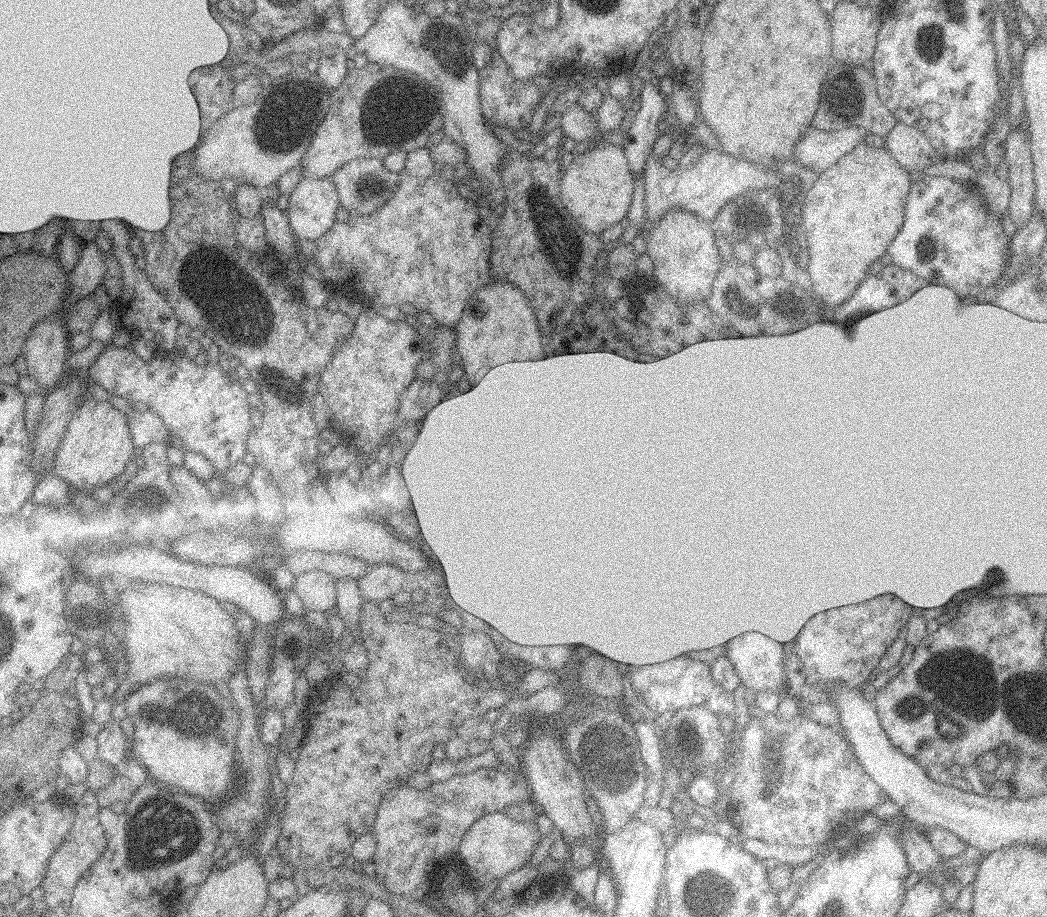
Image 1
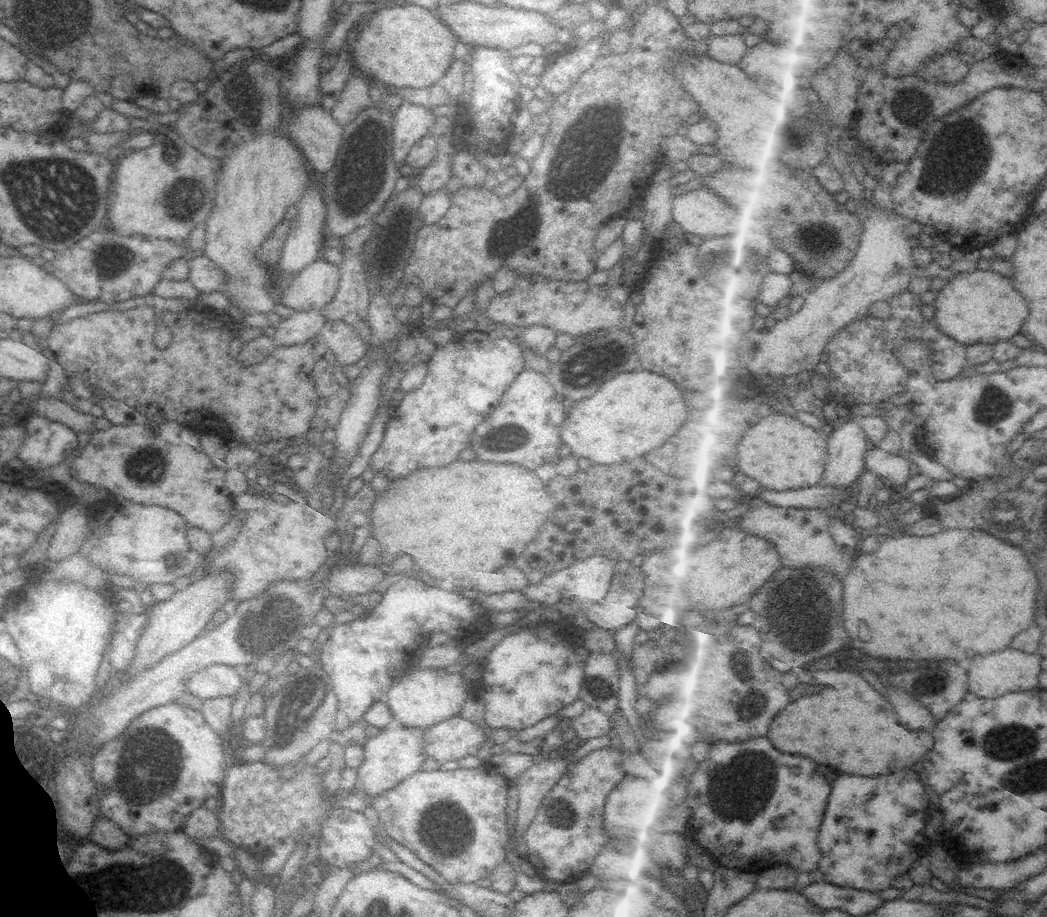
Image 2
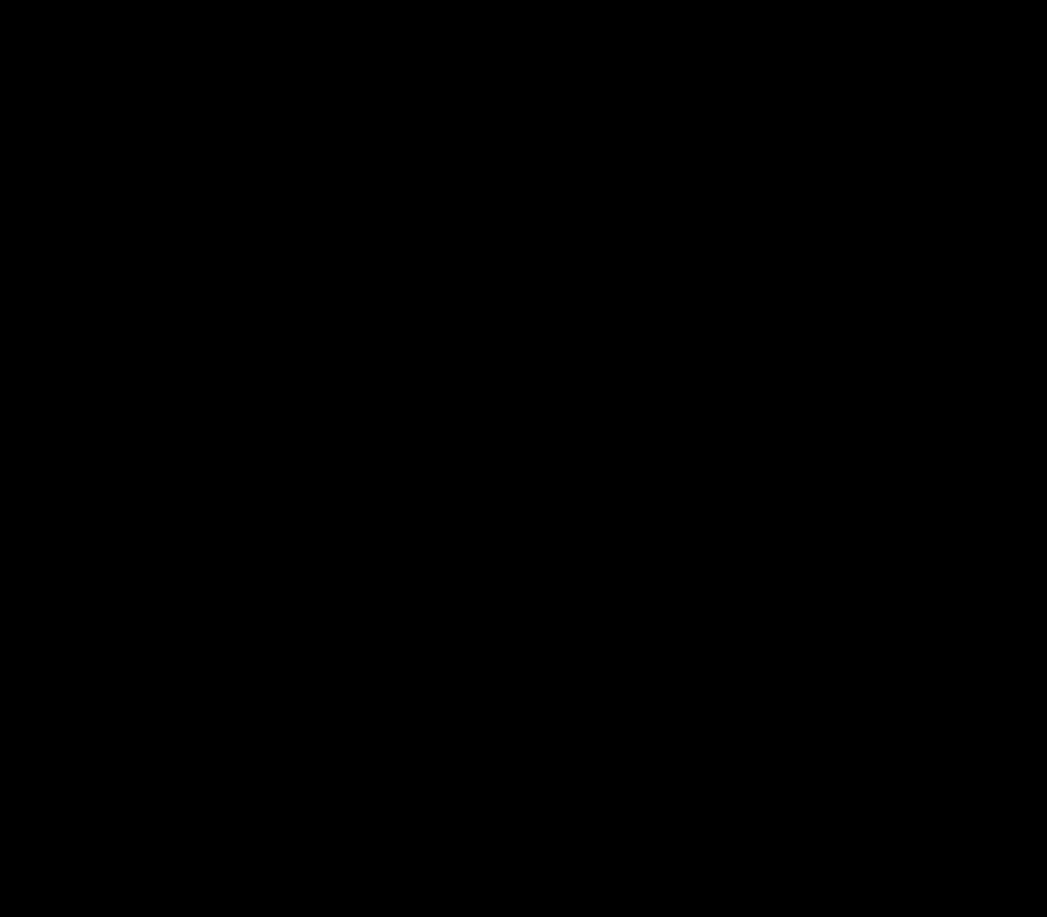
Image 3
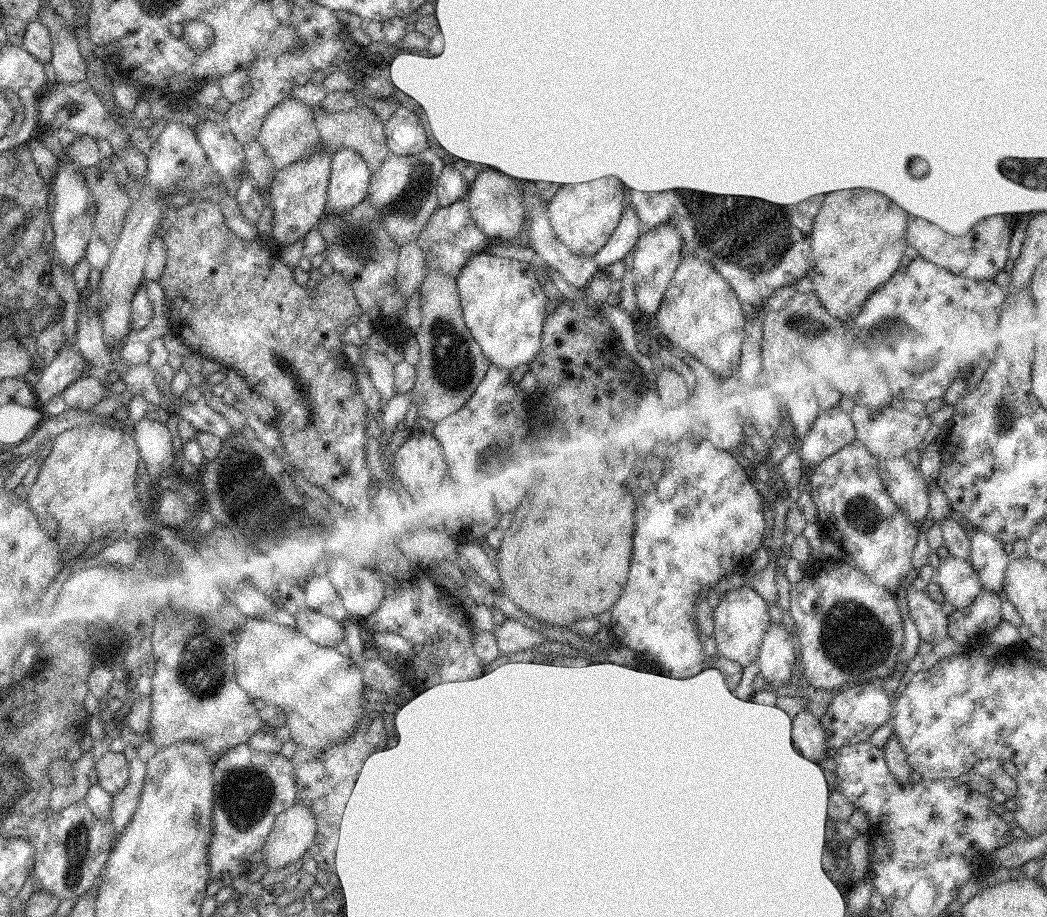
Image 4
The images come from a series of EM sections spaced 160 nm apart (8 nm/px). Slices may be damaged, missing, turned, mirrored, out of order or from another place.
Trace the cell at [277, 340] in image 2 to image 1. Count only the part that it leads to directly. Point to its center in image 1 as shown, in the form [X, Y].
[349, 600]

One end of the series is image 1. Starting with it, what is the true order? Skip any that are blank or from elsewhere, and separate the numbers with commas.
1, 2, 4

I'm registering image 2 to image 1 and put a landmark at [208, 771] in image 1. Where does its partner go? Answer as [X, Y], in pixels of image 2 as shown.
[121, 221]

